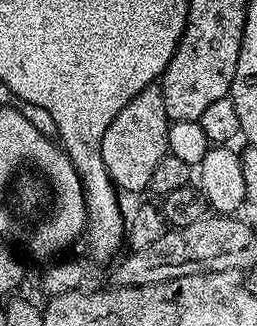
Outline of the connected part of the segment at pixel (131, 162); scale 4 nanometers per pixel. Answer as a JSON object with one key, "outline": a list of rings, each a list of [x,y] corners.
{"outline":[[[153,84],[142,88],[138,96],[134,96],[114,116],[110,128],[100,141],[102,160],[106,164],[106,172],[110,172],[112,182],[121,191],[144,190],[151,184],[151,177],[159,161],[168,154],[168,128],[169,120],[166,116],[166,104],[162,100],[159,85]]]}

